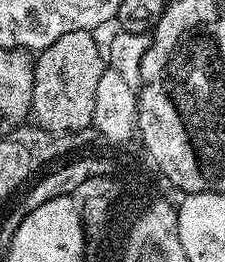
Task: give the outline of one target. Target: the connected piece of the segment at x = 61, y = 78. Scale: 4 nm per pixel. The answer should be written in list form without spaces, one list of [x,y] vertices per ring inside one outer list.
[[[92,31],[63,33],[55,45],[36,56],[31,115],[43,130],[72,132],[93,125],[95,89],[99,86],[99,77],[107,70],[107,59],[102,44],[101,47],[97,44],[97,37]]]

